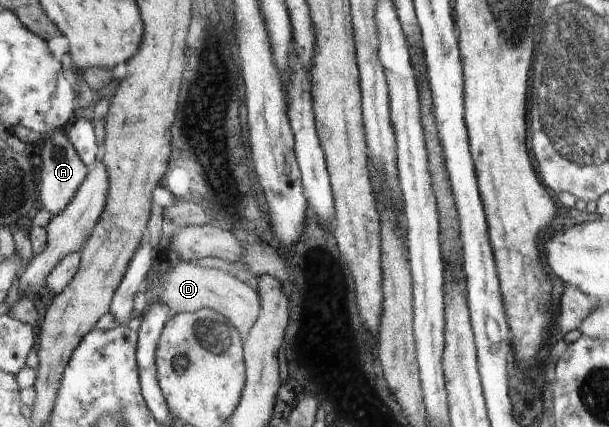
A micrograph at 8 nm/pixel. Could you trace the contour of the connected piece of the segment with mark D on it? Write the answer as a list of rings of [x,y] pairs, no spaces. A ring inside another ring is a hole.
[[[175,259],[171,263],[171,267],[164,276],[155,277],[150,290],[145,285],[140,289],[136,294],[134,307],[144,315],[154,302],[166,304],[175,312],[195,312],[200,308],[217,310],[218,313],[229,317],[231,324],[244,338],[255,324],[261,310],[257,291],[246,282],[238,280],[220,268],[205,268],[197,265],[196,262],[180,259]]]

